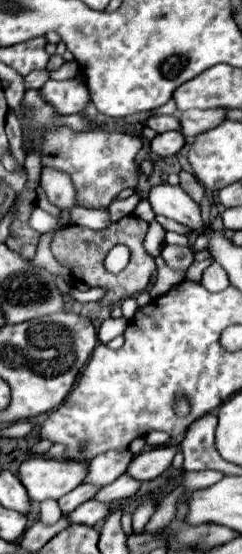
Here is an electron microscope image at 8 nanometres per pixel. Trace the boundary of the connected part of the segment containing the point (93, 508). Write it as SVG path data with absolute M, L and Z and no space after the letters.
M87 500L75 512L71 512L69 518L71 518L73 524L89 524L89 526L93 526L99 520L107 518L109 512L111 512L111 504L105 504L105 502L99 502L99 500Z

